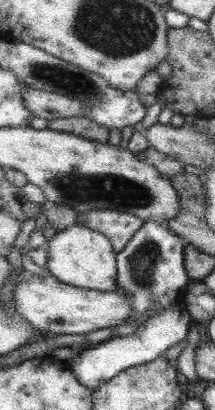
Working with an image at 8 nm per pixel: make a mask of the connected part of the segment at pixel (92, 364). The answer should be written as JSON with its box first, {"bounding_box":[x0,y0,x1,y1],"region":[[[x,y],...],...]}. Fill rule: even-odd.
{"bounding_box":[72,296,191,392],"region":[[[183,296],[176,304],[171,304],[158,314],[151,315],[145,323],[141,324],[130,336],[111,338],[99,344],[84,347],[77,354],[73,354],[72,373],[76,380],[85,385],[91,392],[97,390],[99,385],[121,373],[123,370],[147,364],[159,358],[169,346],[181,342],[188,334],[188,325],[191,319],[183,302]]]}

